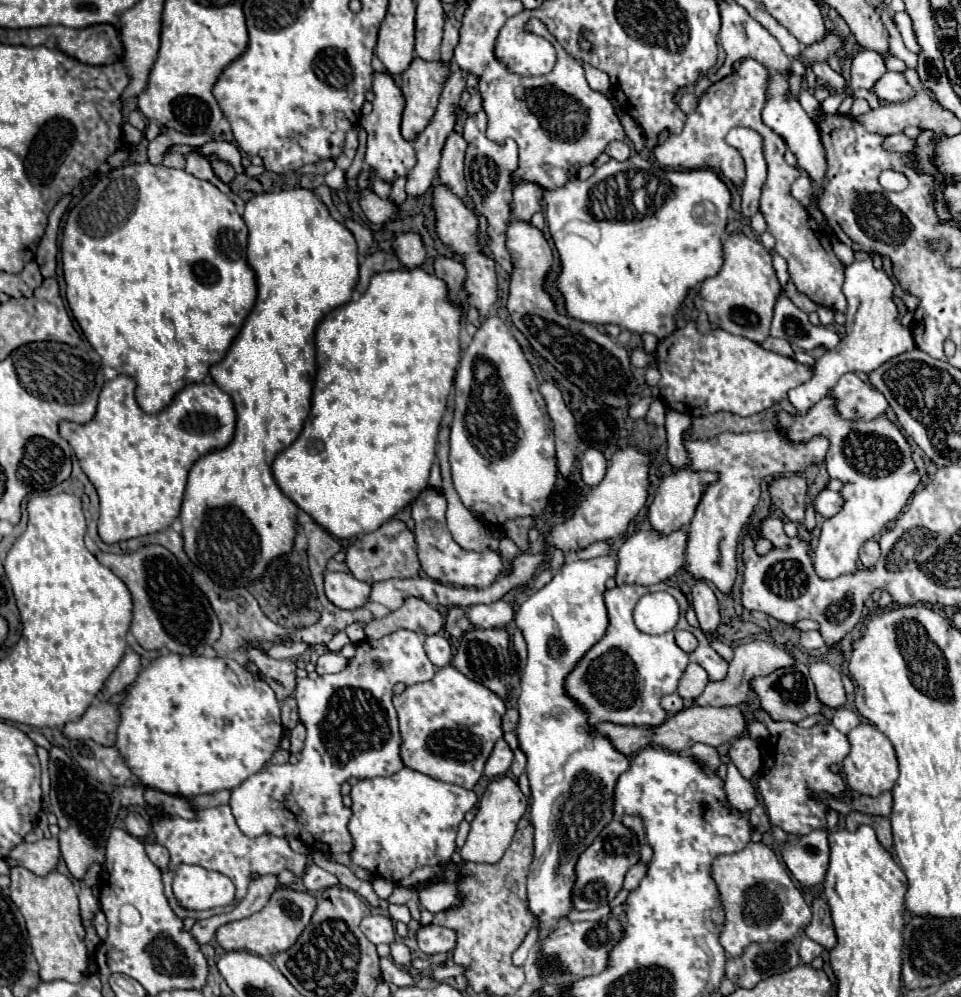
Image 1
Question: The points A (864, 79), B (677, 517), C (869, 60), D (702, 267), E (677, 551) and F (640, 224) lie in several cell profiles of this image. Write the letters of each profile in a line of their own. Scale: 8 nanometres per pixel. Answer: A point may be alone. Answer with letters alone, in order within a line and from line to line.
A C
B
D F
E

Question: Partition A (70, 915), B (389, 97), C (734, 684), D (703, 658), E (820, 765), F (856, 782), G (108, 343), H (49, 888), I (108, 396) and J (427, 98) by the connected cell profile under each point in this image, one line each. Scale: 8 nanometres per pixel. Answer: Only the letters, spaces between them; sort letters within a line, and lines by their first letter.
A H
B
C
D
E
F
G
I
J

